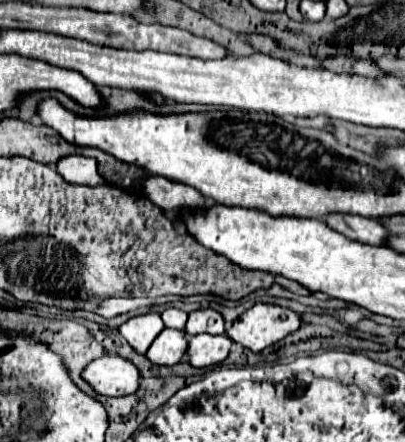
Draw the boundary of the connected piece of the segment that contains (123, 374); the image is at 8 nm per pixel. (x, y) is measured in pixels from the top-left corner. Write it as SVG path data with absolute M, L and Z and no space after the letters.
M101 356L93 360L85 370L83 378L103 396L129 396L139 390L141 372L139 368L121 356Z

